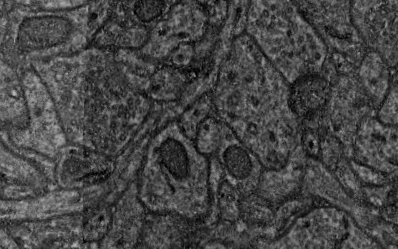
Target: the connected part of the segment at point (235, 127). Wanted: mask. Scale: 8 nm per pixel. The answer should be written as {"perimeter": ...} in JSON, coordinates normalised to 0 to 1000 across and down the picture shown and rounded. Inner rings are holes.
{"perimeter":[[[611,133],[585,161],[573,229],[553,265],[543,341],[530,369],[535,458],[568,494],[595,558],[651,643],[663,679],[701,683],[721,651],[739,586],[754,570],[756,474],[729,422],[731,345],[681,257],[638,157]]]}

